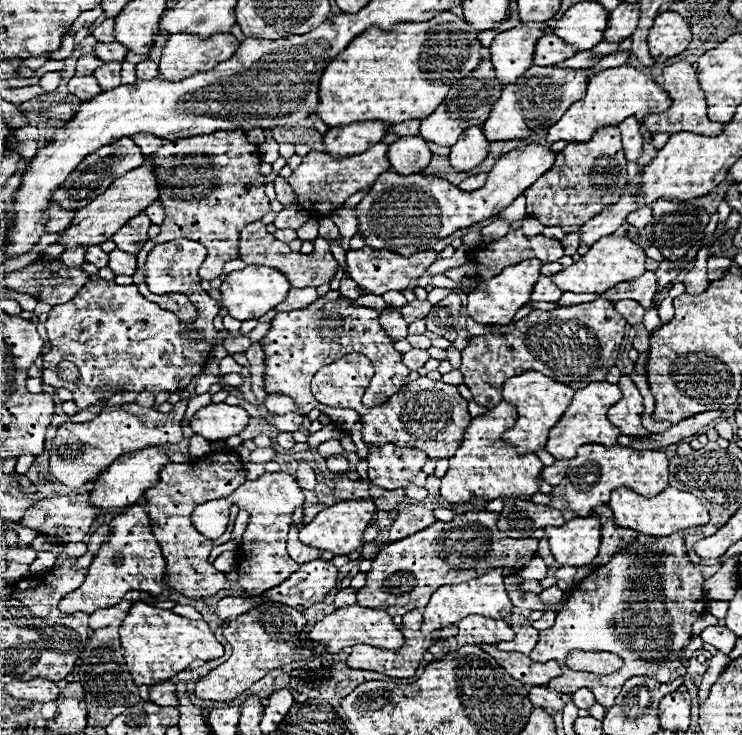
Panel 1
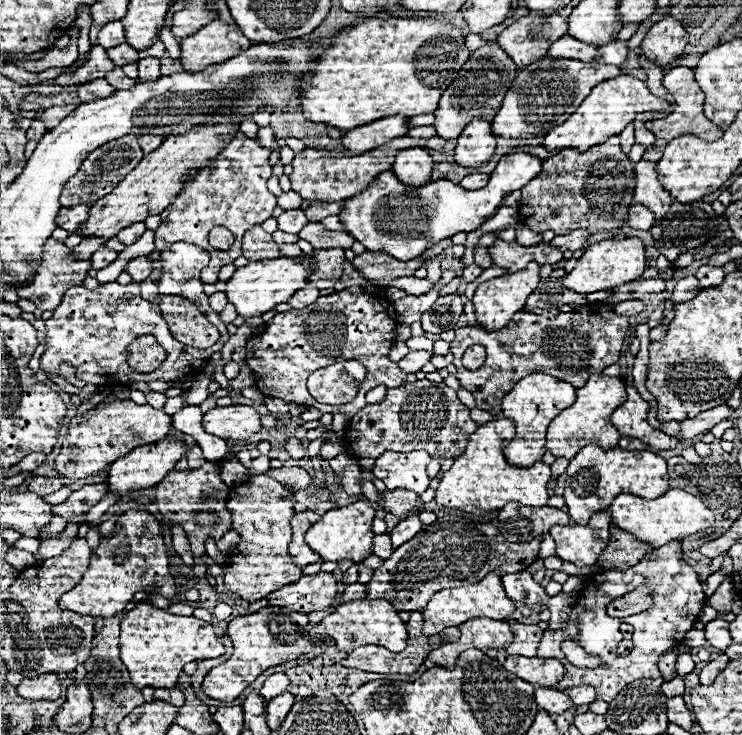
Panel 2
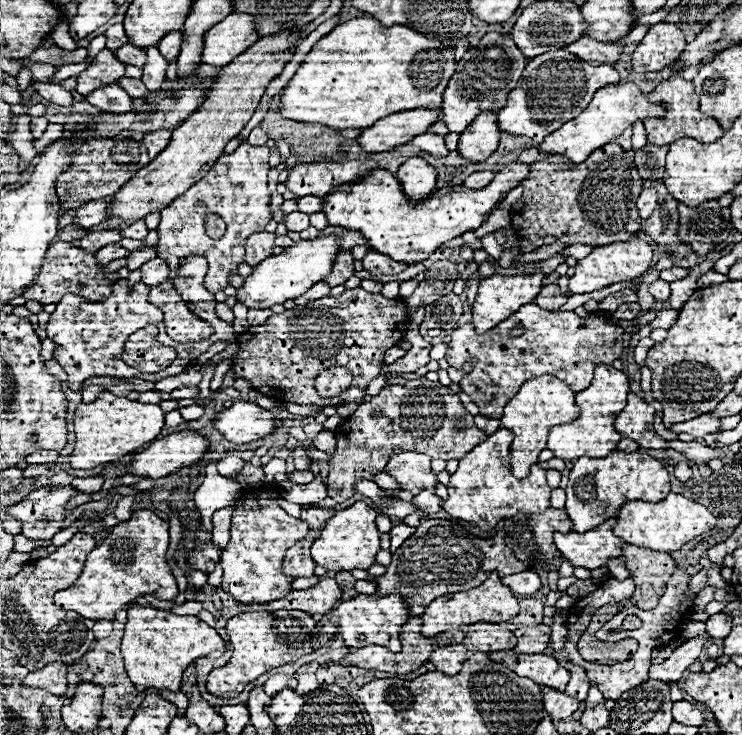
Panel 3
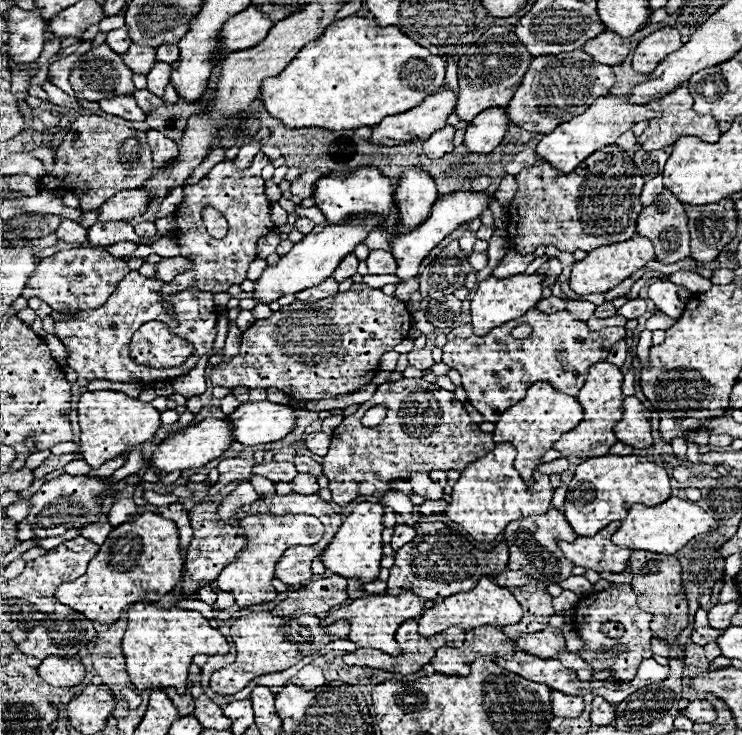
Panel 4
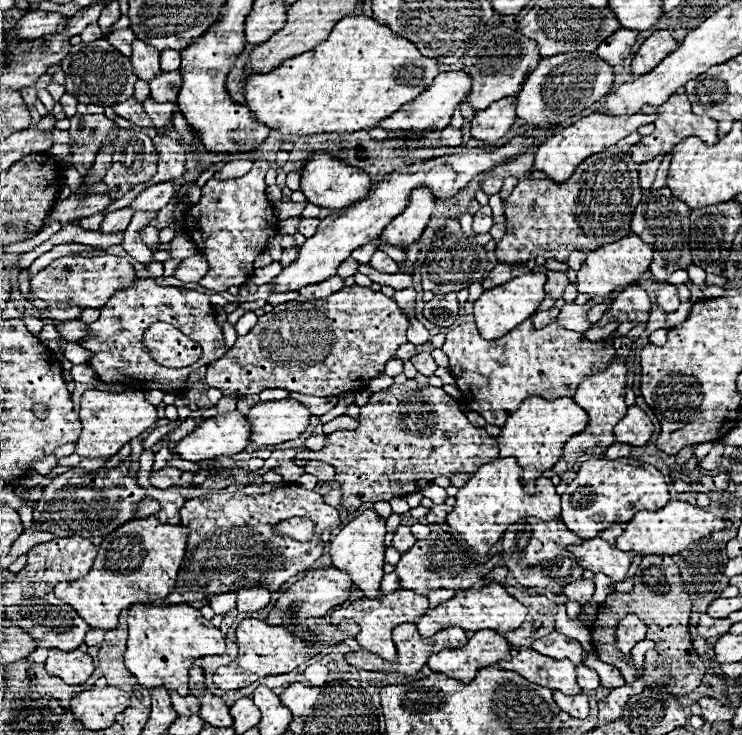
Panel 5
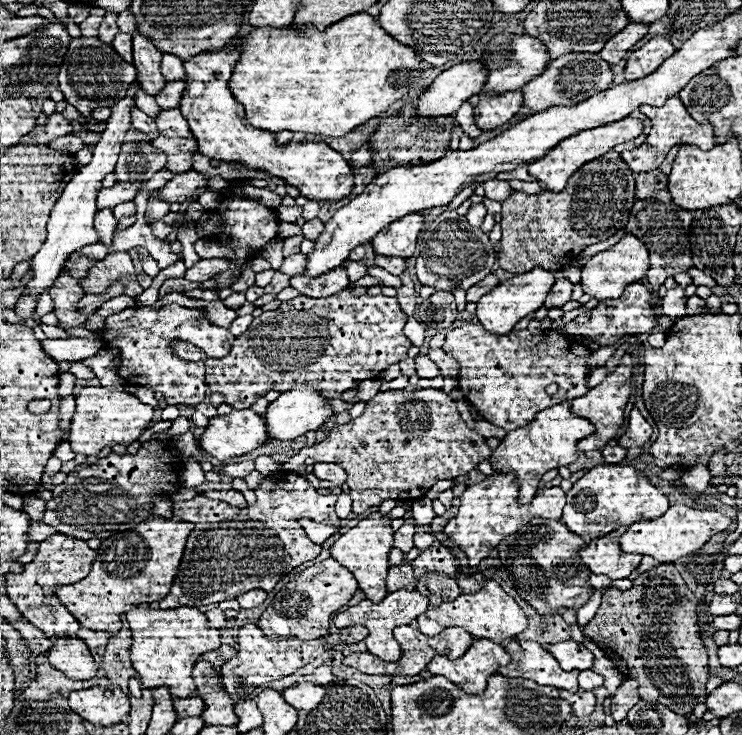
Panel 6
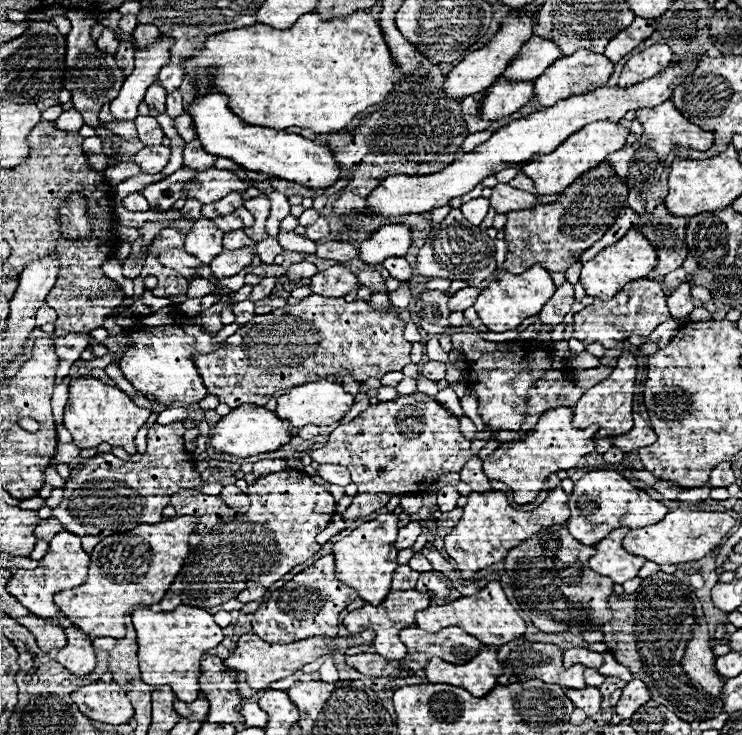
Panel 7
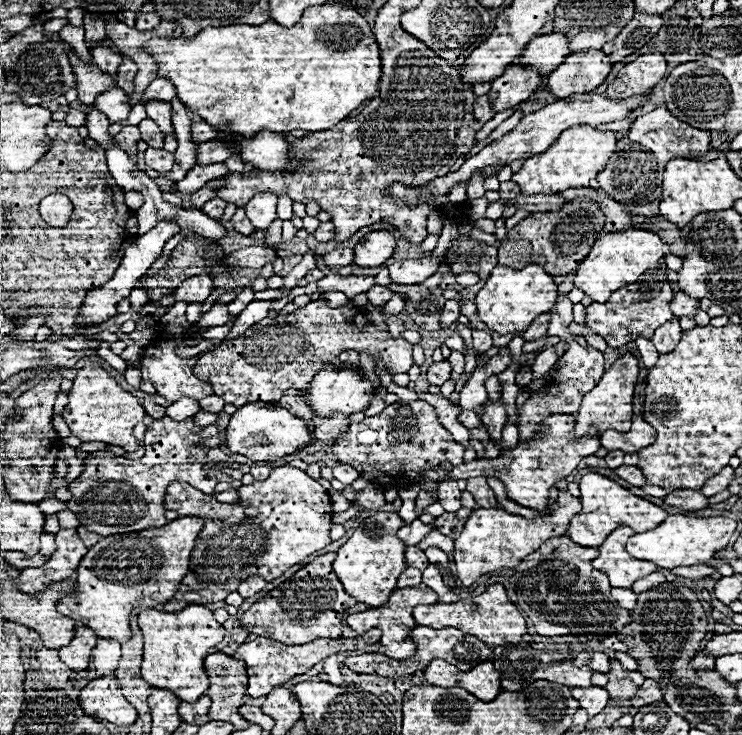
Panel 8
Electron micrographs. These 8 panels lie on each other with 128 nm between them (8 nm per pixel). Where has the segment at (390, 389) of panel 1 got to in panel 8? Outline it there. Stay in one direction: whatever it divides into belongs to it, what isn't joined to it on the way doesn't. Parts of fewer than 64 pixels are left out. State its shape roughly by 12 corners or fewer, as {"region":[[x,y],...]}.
{"region":[[326,300],[250,326],[194,374],[236,408],[304,390],[346,350],[392,374],[412,344]]}

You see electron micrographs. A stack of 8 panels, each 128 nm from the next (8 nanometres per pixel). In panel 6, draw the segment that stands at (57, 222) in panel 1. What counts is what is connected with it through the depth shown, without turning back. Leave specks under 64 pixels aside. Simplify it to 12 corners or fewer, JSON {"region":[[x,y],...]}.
{"region":[[194,170],[176,174],[160,190],[164,202],[184,202],[208,176]]}

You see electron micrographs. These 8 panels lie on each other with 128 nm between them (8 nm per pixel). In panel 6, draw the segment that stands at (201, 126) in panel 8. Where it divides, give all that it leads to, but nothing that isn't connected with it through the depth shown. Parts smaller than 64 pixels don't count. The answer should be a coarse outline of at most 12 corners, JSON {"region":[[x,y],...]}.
{"region":[[178,108],[154,118],[160,134],[192,136]]}

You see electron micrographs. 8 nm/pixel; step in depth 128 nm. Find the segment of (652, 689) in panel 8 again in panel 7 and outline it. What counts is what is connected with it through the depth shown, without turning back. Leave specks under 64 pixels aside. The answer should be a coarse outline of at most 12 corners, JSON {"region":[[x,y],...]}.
{"region":[[634,678],[622,688],[616,714],[630,718],[650,700],[644,682]]}

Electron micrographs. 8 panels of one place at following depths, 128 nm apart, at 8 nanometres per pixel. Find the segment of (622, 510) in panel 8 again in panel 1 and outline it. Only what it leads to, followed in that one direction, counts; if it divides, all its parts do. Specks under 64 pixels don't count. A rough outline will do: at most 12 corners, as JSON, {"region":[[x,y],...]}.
{"region":[[584,444],[566,472],[580,518],[630,486],[652,498],[668,486],[658,450]]}

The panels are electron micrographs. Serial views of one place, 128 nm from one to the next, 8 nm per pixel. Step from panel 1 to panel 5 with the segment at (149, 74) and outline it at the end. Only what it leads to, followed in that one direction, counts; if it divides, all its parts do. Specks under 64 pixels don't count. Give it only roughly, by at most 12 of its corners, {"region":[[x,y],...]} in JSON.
{"region":[[160,72],[150,80],[150,96],[174,102],[178,72]]}

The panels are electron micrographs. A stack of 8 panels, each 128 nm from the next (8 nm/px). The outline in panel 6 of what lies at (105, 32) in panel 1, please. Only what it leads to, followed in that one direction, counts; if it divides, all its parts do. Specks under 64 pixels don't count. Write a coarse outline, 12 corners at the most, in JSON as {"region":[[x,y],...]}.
{"region":[[118,32],[114,48],[126,62],[132,62],[132,34]]}

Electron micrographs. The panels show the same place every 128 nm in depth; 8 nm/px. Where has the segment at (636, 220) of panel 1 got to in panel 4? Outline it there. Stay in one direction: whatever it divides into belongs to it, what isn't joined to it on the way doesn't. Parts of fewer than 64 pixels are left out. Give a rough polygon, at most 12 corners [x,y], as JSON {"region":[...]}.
{"region":[[662,174],[648,180],[640,196],[644,206],[664,190]]}

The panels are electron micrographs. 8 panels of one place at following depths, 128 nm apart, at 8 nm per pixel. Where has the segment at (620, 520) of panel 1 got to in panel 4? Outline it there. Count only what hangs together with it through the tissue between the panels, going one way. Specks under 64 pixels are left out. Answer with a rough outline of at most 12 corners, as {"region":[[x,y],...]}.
{"region":[[670,496],[634,504],[612,542],[676,554],[718,528],[706,510]]}

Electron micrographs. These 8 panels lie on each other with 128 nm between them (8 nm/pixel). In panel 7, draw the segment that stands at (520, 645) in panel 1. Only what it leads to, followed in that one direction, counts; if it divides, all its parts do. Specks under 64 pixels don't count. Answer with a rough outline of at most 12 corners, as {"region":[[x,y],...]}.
{"region":[[586,648],[564,650],[564,668],[600,668],[602,654]]}

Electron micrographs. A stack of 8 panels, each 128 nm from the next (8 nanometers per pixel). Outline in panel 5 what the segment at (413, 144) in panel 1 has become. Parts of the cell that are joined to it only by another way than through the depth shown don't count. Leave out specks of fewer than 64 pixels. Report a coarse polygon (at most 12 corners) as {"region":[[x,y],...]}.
{"region":[[430,188],[412,190],[404,212],[380,240],[400,248],[414,242],[432,218]]}

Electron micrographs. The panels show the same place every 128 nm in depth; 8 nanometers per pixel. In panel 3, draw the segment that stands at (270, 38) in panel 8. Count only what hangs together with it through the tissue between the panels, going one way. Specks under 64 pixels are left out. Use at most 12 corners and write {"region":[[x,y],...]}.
{"region":[[352,18],[282,90],[288,120],[440,108],[454,48]]}

